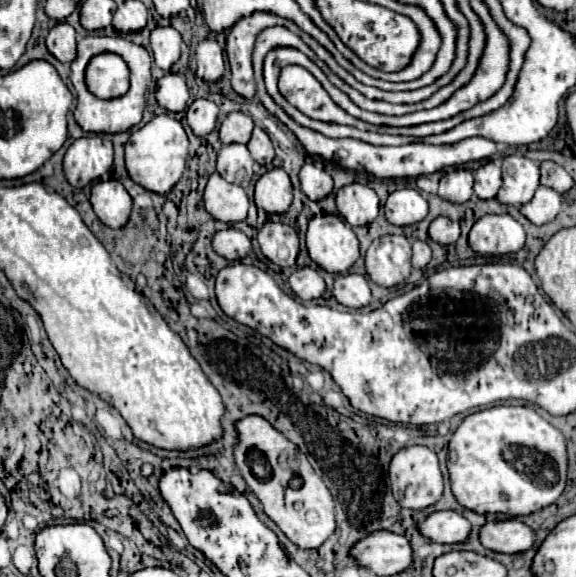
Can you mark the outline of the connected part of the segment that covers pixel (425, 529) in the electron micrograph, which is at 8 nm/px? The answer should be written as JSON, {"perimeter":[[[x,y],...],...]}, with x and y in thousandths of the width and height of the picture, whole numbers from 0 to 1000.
{"perimeter":[[[753,887],[733,905],[733,925],[760,943],[799,943],[816,932],[819,908],[799,887]]]}

